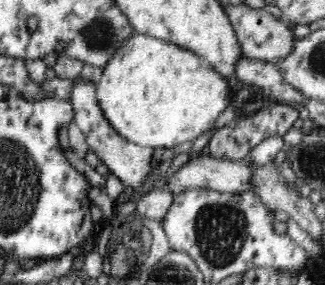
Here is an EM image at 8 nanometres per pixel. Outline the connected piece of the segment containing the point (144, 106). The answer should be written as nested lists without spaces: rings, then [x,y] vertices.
[[[134,32],[121,48],[114,50],[96,85],[98,105],[118,135],[152,150],[172,149],[179,144],[195,142],[203,132],[210,130],[230,102],[228,80],[222,80],[222,75],[195,52],[138,32]]]

